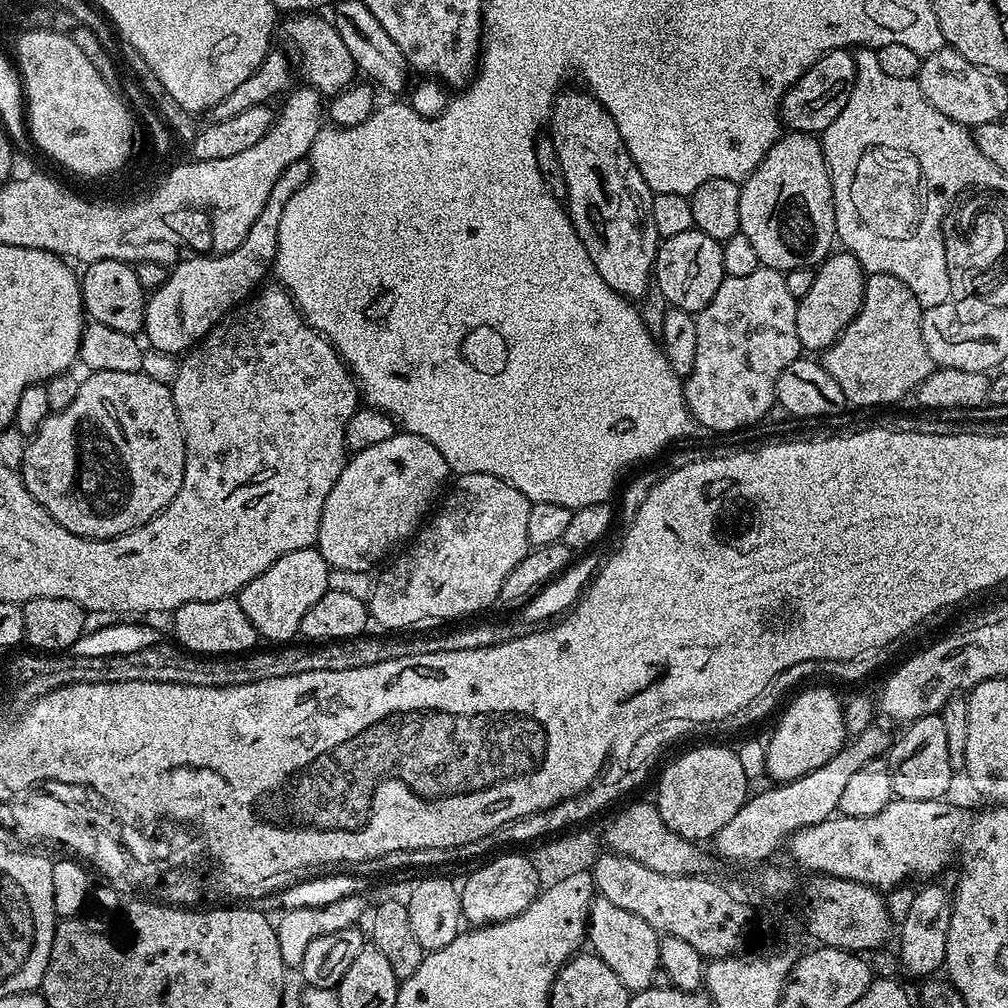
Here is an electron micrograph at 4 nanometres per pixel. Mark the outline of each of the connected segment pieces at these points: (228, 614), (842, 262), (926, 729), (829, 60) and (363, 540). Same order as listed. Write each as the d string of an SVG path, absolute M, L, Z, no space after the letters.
M227 596L210 602L186 602L177 608L170 620L175 643L192 654L227 656L250 652L257 647L258 635L250 618L242 614L239 599Z
M836 250L816 268L814 286L796 305L798 314L798 338L805 353L820 354L831 346L846 330L846 326L858 314L864 297L866 273L852 253Z
M938 714L923 716L911 721L905 728L908 729L893 739L892 746L886 753L893 797L914 802L944 800L952 788L954 777L944 721Z
M839 48L828 52L798 82L794 82L780 103L780 118L785 129L793 132L823 134L842 114L842 106L850 99L850 90L854 90L854 55L849 49Z
M396 432L388 440L351 455L342 474L338 474L338 482L334 482L334 490L330 490L326 498L326 506L322 506L322 518L316 535L315 547L320 549L322 558L326 558L329 569L371 573L375 564L391 548L399 549L415 537L433 511L442 489L449 483L451 472L446 458L426 438L405 432Z

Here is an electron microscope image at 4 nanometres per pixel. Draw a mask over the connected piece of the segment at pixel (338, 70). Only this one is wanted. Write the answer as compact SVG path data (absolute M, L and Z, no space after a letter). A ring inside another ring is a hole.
M292 14L283 21L282 32L288 39L290 47L296 51L296 56L300 59L298 72L305 76L307 83L315 88L317 92L325 97L331 98L351 88L358 76L358 69L354 58L350 58L350 50L346 50L346 45L342 43L342 38L338 34L335 23L331 19L323 20L320 14Z

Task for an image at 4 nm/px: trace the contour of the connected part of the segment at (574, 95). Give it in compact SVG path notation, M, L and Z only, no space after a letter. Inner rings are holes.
M587 90L568 91L561 91L556 97L550 117L550 139L554 142L554 150L558 150L562 174L566 174L566 211L602 282L606 282L606 286L610 286L610 290L614 290L619 296L640 296L653 283L656 250L661 241L658 230L654 230L652 187L648 185L646 178L642 178L638 166L634 166L634 158L630 158L626 150L624 136L618 134L614 118L597 102L595 96Z

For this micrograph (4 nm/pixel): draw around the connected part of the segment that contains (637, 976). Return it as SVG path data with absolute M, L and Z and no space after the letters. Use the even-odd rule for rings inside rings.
M597 895L588 908L586 940L589 945L592 943L591 951L595 956L602 958L602 962L606 962L606 966L618 974L618 982L622 982L629 993L635 994L652 987L656 973L661 971L661 933L652 928L650 922L638 918L638 914L621 910L602 895Z

